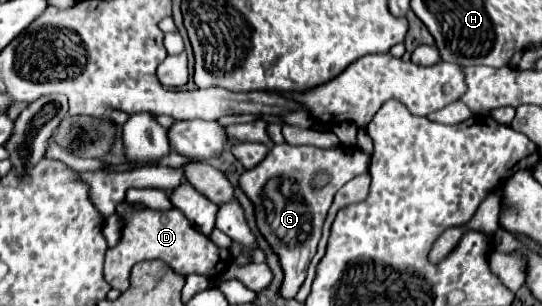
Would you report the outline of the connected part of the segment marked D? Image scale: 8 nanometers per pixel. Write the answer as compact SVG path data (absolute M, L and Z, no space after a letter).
M119 202L117 204L117 214L123 220L123 228L121 228L121 238L117 242L117 246L109 248L105 252L105 264L103 264L103 272L105 272L105 280L111 284L111 288L117 290L127 290L129 286L129 272L133 268L133 264L141 262L141 260L163 260L167 262L167 266L181 274L181 276L189 276L189 274L201 274L207 278L217 278L219 274L223 274L223 270L231 264L231 254L225 248L217 248L207 236L199 234L199 230L195 230L185 214L181 210L151 210L151 208L133 208L127 202Z

